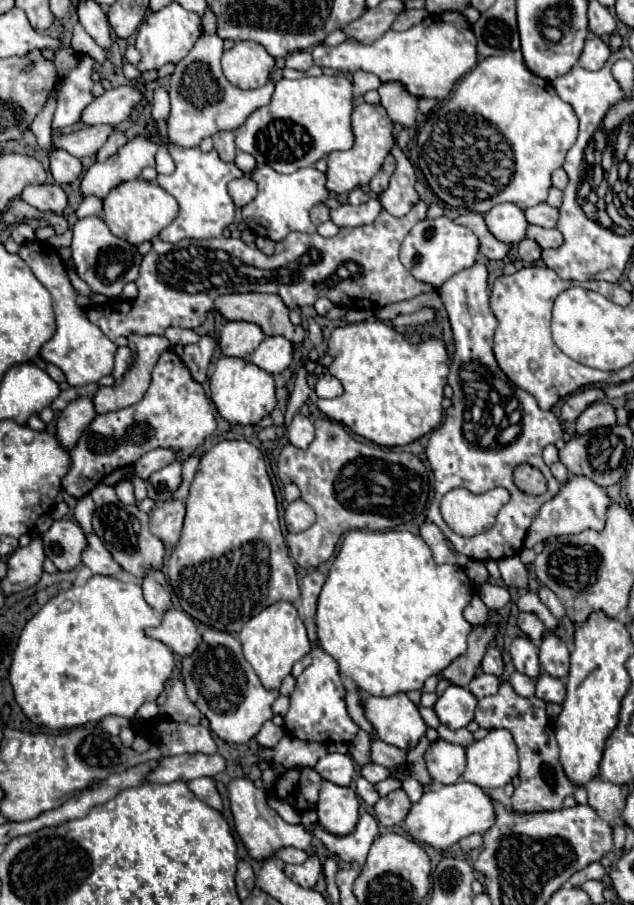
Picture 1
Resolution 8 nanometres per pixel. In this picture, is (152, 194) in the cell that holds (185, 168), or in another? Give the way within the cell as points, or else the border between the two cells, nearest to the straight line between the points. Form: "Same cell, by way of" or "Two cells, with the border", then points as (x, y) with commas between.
Two cells, with the border (156, 181), (166, 192), (172, 194), (179, 204), (178, 217), (167, 228), (164, 228), (158, 234), (158, 237)

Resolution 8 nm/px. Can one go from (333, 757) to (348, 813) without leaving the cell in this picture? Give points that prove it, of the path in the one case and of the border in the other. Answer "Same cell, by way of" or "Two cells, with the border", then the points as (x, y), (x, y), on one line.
Two cells, with the border (323, 779), (328, 780), (328, 782), (333, 782), (338, 786), (352, 786)

